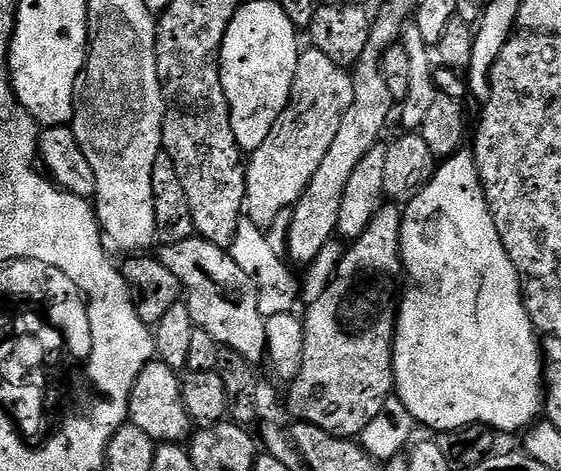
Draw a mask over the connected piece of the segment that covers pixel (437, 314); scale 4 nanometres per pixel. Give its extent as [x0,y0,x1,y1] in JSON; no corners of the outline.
[393,151,545,434]

